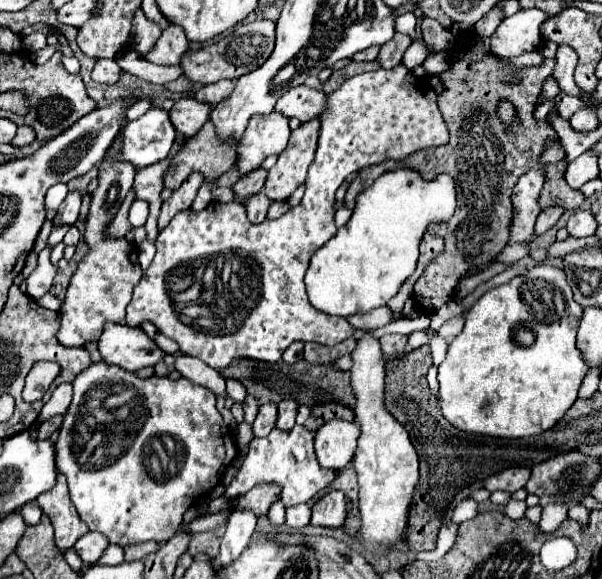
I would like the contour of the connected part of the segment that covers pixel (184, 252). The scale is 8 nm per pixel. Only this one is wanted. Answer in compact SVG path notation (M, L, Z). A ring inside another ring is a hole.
M404 64L390 70L380 68L364 72L345 80L332 94L326 94L326 108L320 114L320 122L318 150L308 168L304 198L284 216L276 220L266 218L262 224L254 226L246 218L246 208L240 202L210 202L200 212L186 210L172 218L172 222L158 234L152 266L134 288L134 298L126 314L128 326L140 326L144 320L150 320L162 334L178 342L180 352L196 356L216 370L228 366L232 358L278 362L284 350L296 340L334 346L352 336L354 328L344 318L328 316L310 306L304 290L304 274L310 256L336 234L334 192L350 172L358 172L364 166L388 158L404 160L416 150L444 146L448 142L448 130L438 110L434 88L426 80L416 78ZM226 260L230 260L230 274L224 276Z

